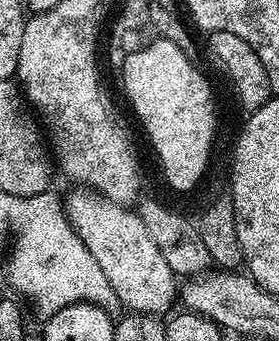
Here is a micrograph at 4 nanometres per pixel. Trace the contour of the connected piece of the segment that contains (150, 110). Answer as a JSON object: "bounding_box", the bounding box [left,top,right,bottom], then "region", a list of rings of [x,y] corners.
{"bounding_box":[119,38,217,192],"region":[[[153,38],[150,44],[130,51],[125,57],[119,73],[125,96],[161,163],[165,180],[177,192],[189,192],[205,176],[209,168],[209,155],[213,152],[213,135],[217,132],[217,112],[213,109],[213,92],[205,76],[193,65],[194,61],[175,42]]]}

